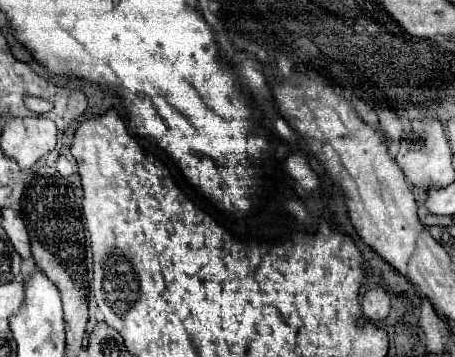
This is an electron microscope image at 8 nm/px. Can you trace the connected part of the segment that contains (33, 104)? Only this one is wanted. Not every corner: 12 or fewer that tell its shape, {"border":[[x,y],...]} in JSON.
{"border":[[24,97],[24,103],[34,113],[52,109],[52,101],[40,97]]}

